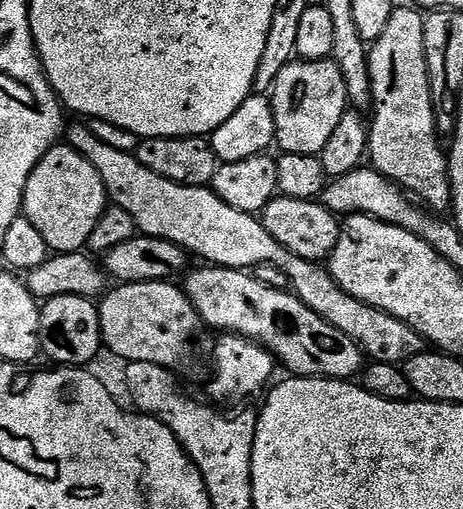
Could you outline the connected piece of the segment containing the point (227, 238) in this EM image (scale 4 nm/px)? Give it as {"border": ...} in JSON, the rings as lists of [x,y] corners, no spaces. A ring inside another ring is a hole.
{"border":[[[68,126],[65,131],[65,139],[72,149],[81,153],[81,157],[85,157],[85,161],[89,161],[89,165],[93,165],[93,169],[99,171],[101,181],[107,190],[108,200],[114,206],[125,209],[125,213],[129,213],[129,217],[133,217],[136,228],[142,234],[152,235],[165,241],[173,241],[192,256],[200,255],[203,258],[200,260],[217,267],[254,269],[263,264],[271,264],[277,269],[281,269],[291,282],[294,294],[298,295],[301,302],[309,309],[313,309],[313,313],[317,313],[325,321],[329,321],[329,325],[341,329],[341,333],[345,333],[345,337],[353,337],[353,341],[357,341],[364,356],[372,363],[402,365],[413,357],[417,357],[425,349],[424,339],[409,324],[405,321],[397,321],[397,317],[393,317],[373,305],[365,305],[365,301],[357,301],[357,297],[345,293],[345,289],[341,285],[337,285],[337,281],[326,266],[310,263],[293,253],[289,253],[289,249],[285,249],[285,245],[281,245],[281,241],[273,241],[273,237],[269,237],[262,218],[256,217],[249,211],[233,209],[233,205],[221,201],[221,197],[215,194],[210,186],[183,187],[179,183],[169,181],[165,177],[145,169],[145,165],[141,165],[141,161],[132,152],[130,155],[129,152],[122,151],[121,148],[114,147],[111,143],[106,143],[101,136],[94,135],[87,127]]]}

